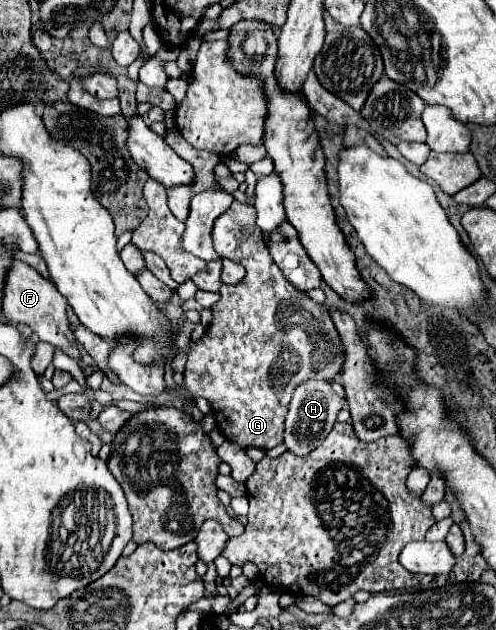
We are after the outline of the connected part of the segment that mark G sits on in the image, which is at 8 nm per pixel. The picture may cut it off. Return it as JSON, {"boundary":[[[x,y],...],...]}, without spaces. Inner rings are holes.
{"boundary":[[[239,201],[231,203],[231,207],[217,217],[211,237],[219,257],[235,259],[247,269],[247,275],[241,283],[219,289],[221,299],[211,307],[213,323],[199,343],[191,343],[183,385],[175,385],[173,391],[179,391],[181,397],[205,397],[213,407],[217,427],[229,441],[241,447],[259,447],[267,451],[283,443],[283,423],[291,401],[291,389],[307,379],[331,381],[337,377],[343,365],[343,345],[329,311],[311,301],[305,293],[299,293],[267,253],[261,229],[255,223],[253,205]]]}

